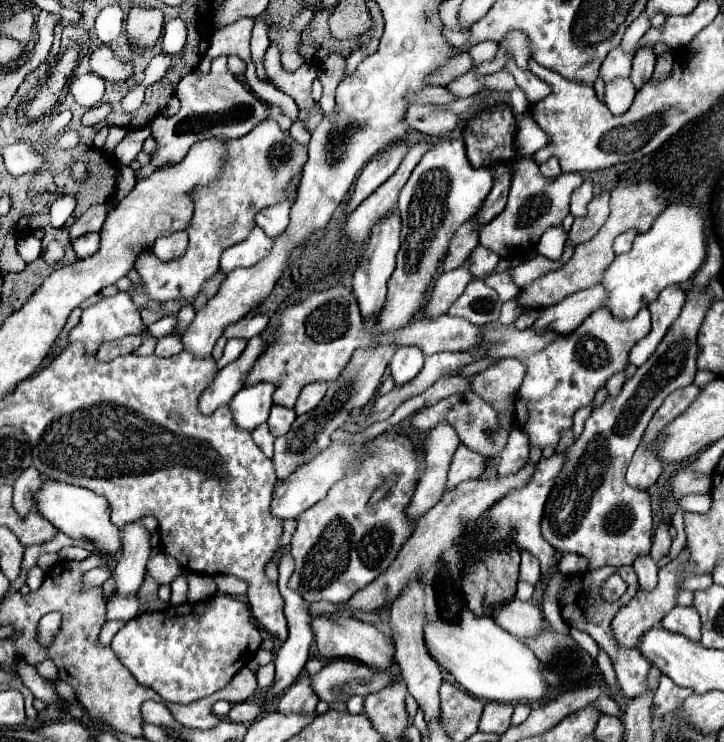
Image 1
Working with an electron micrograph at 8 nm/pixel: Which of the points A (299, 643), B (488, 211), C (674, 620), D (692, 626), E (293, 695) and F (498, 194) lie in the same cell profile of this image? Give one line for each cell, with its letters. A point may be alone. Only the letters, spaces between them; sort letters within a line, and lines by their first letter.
A
B F
C D
E

